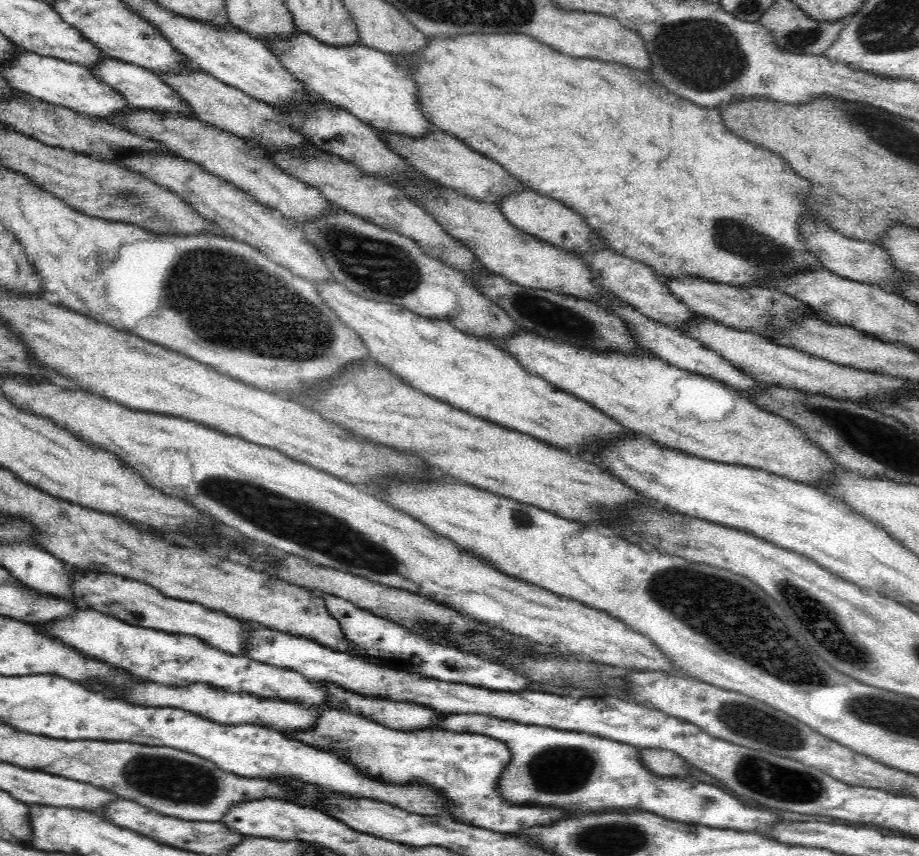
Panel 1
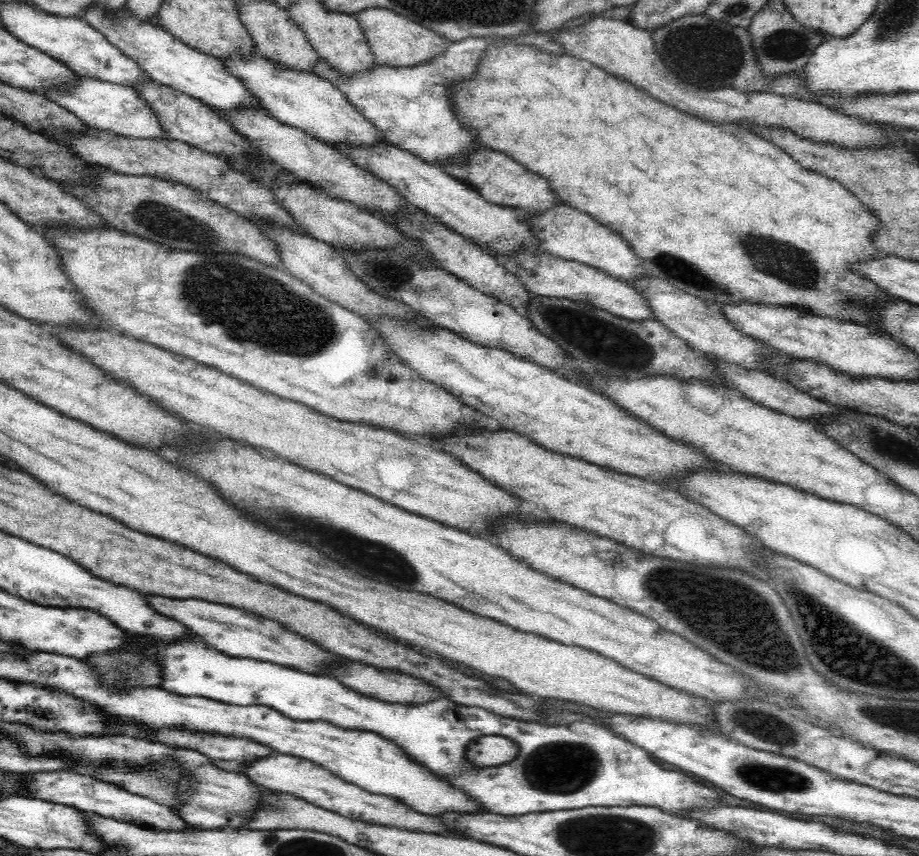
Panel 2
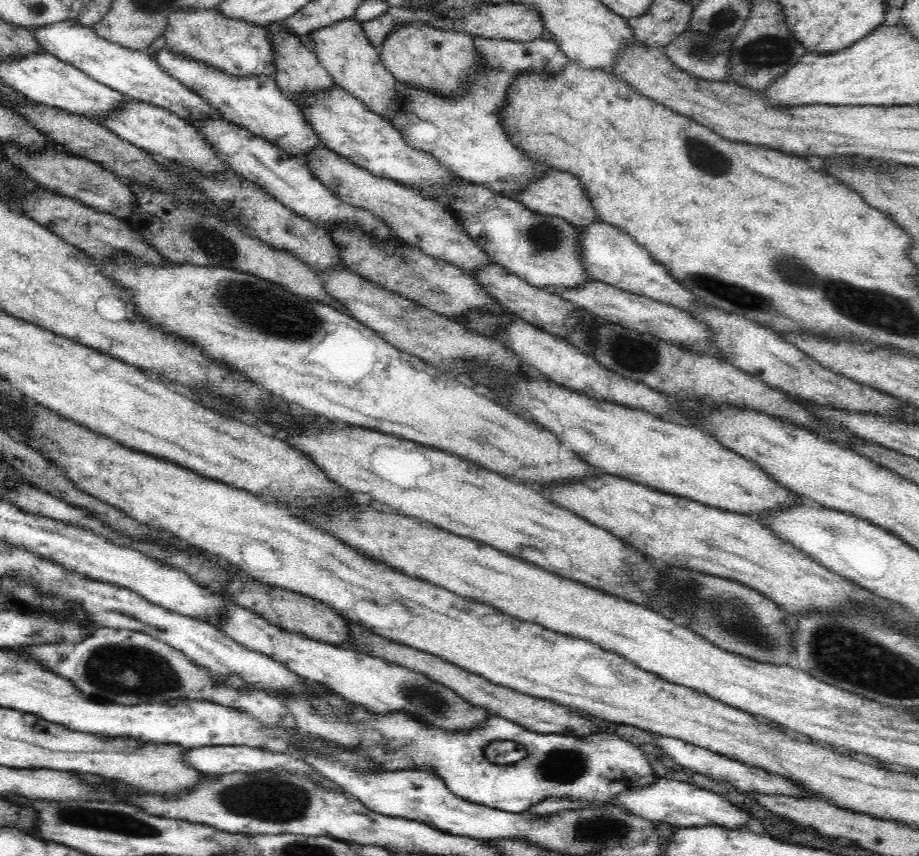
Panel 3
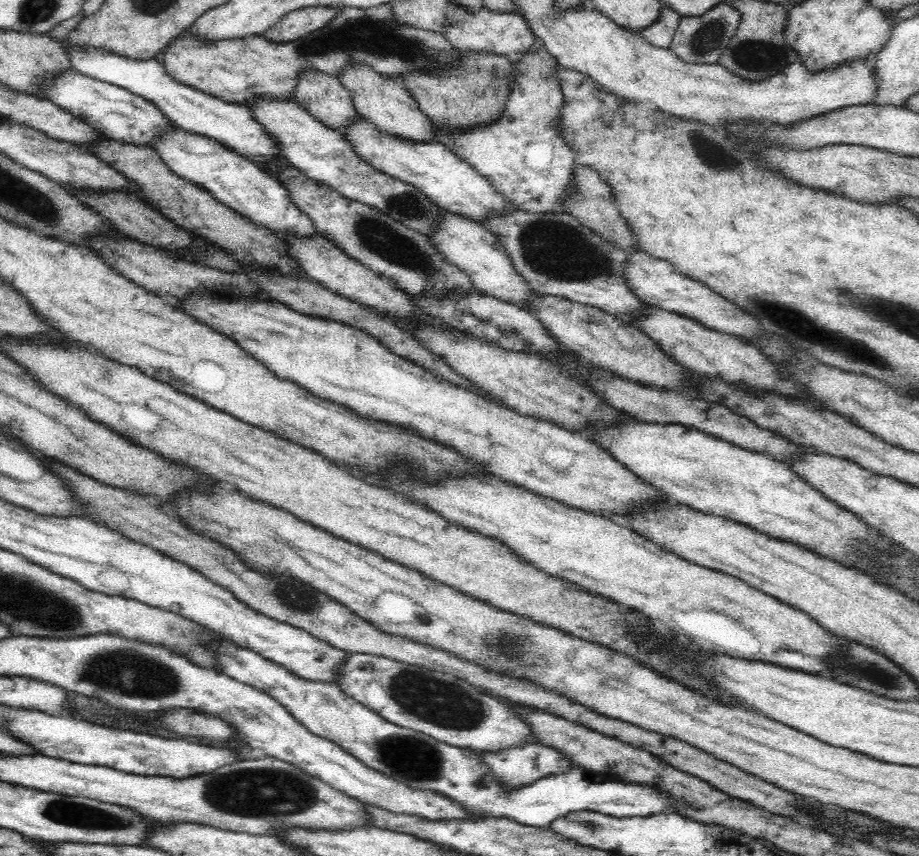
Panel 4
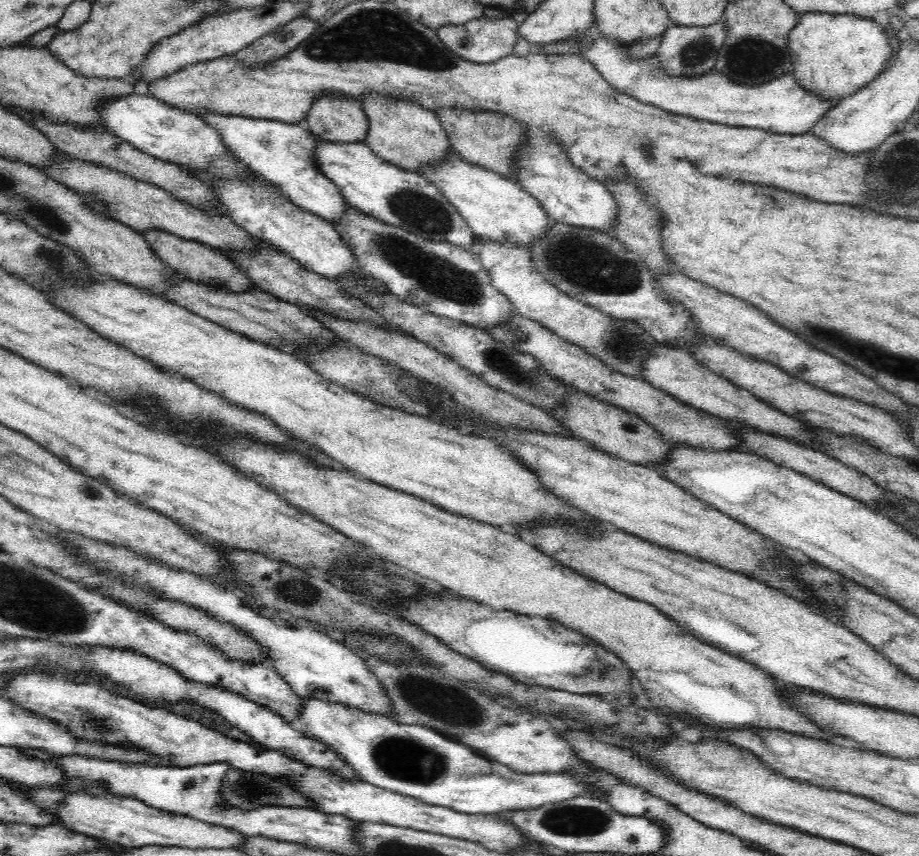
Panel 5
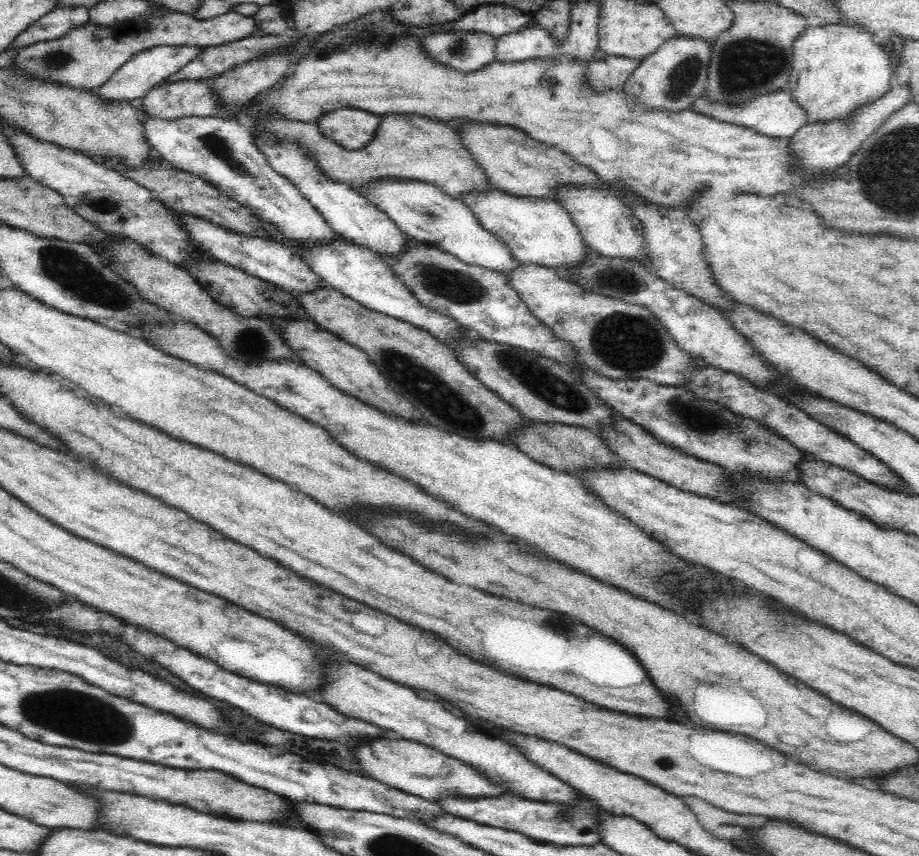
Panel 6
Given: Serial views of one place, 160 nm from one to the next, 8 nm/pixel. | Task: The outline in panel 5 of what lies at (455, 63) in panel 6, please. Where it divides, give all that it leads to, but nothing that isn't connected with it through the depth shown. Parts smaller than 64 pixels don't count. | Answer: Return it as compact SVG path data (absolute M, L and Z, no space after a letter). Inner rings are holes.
M509 16L500 18L475 18L464 24L444 24L437 29L440 40L454 53L470 62L488 64L512 55L512 48L519 36L519 19Z

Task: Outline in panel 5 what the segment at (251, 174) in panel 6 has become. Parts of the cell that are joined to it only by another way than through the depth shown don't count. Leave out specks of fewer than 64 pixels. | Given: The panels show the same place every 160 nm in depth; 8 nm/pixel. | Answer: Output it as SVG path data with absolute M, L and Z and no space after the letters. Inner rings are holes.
M116 94L112 98L104 98L104 102L98 102L97 112L101 127L108 133L153 158L177 164L182 170L209 166L222 179L238 179L251 174L246 163L233 156L224 147L219 134L200 118L174 108L151 94Z

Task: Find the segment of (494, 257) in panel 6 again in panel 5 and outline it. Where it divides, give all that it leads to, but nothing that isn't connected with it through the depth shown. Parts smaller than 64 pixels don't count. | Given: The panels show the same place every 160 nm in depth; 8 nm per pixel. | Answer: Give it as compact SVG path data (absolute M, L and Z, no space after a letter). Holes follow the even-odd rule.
M310 134L315 138L316 142L315 156L317 168L321 170L321 174L325 178L328 178L329 182L332 182L340 190L340 196L344 197L348 204L362 210L364 214L371 214L374 218L386 224L397 226L422 238L427 238L433 242L448 242L450 245L458 246L464 251L471 250L475 242L475 234L472 233L472 229L460 217L454 206L448 202L448 199L440 194L440 190L437 190L436 186L432 185L432 182L421 178L415 172L407 172L390 162L382 161L376 154L372 153L372 149L364 141L330 143L326 139L316 137L316 134Z

